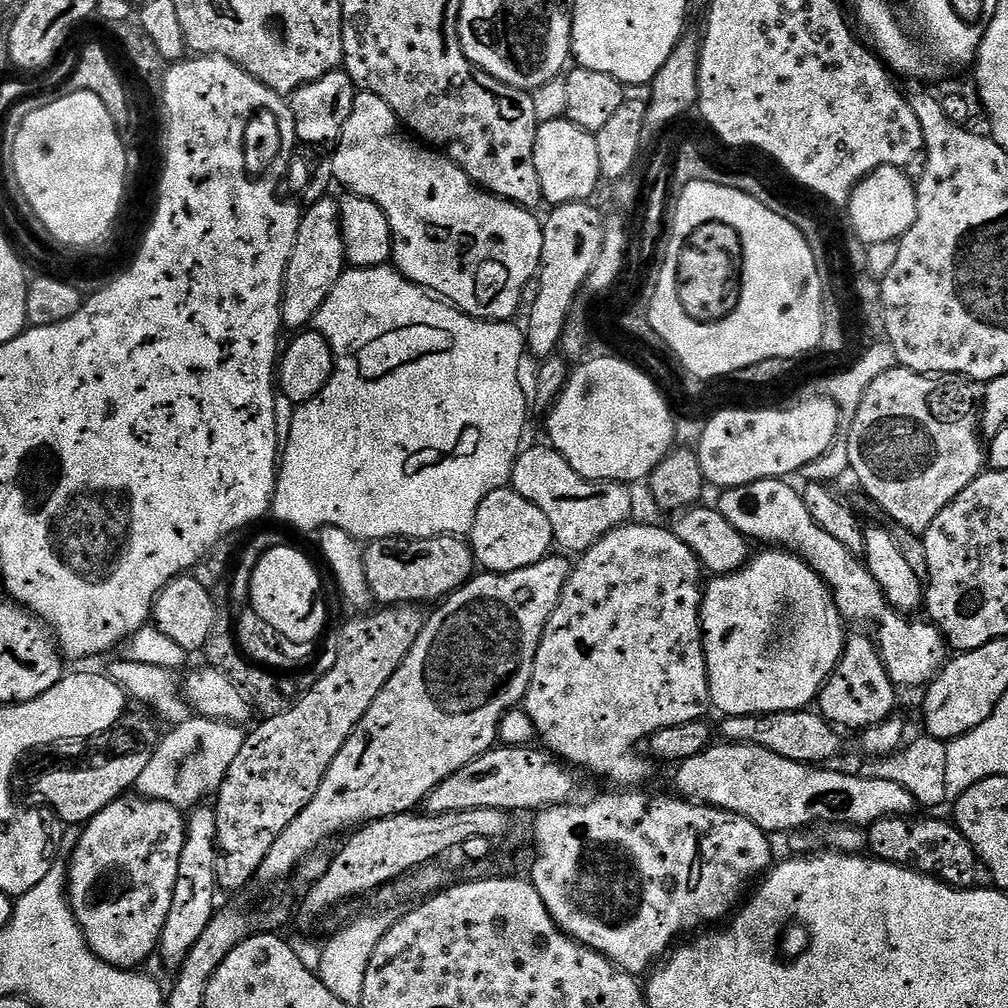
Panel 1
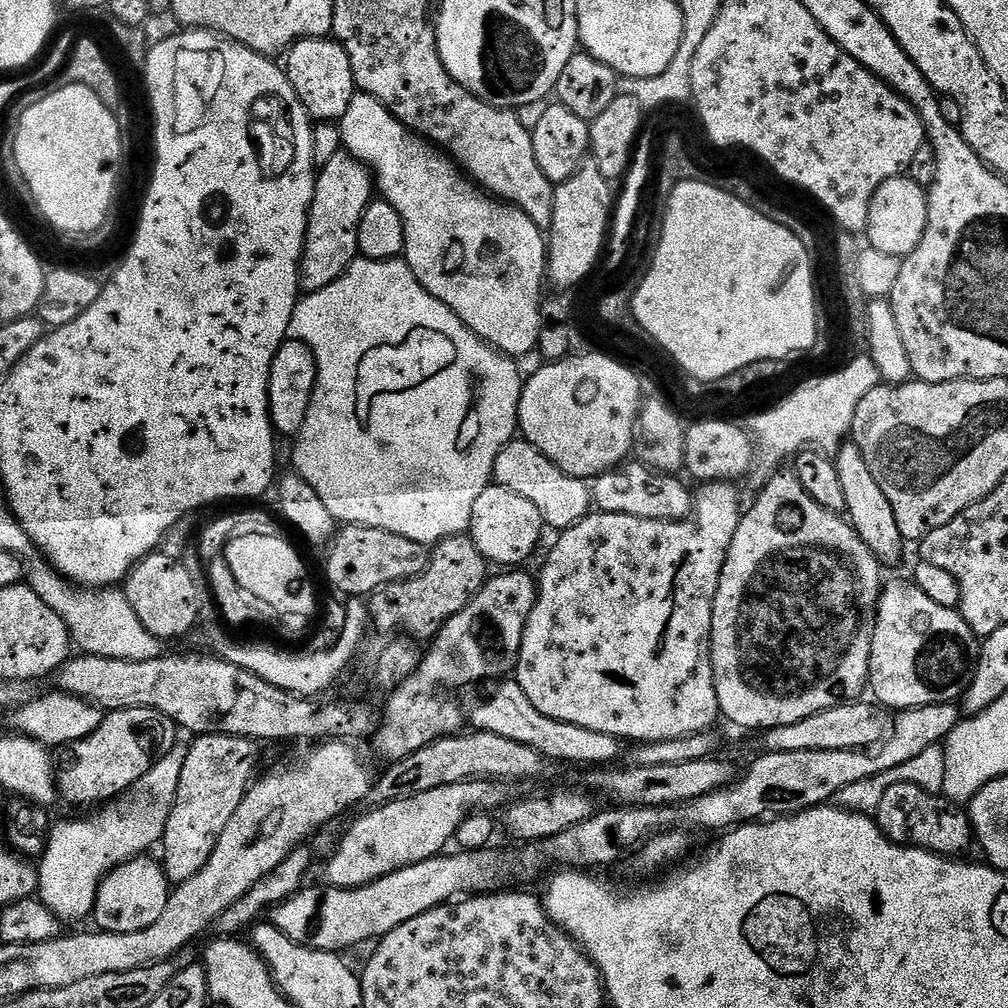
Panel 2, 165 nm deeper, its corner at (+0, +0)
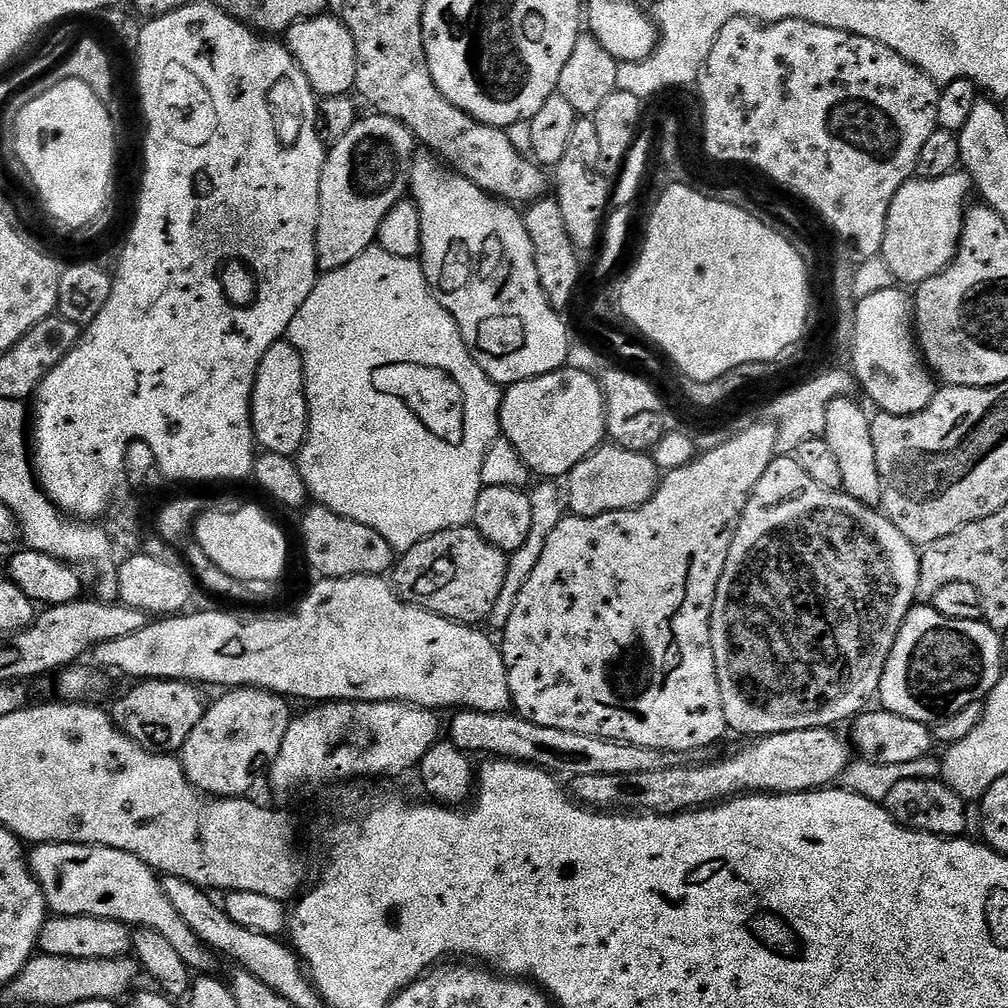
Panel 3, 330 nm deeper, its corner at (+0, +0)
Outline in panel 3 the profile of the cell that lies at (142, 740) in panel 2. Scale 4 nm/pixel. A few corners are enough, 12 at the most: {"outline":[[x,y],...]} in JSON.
{"outline":[[186,680],[137,683],[110,715],[138,746],[179,753],[206,699]]}

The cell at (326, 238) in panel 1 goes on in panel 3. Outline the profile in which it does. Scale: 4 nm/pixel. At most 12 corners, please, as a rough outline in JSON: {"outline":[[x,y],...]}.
{"outline":[[361,115],[327,149],[316,266],[376,244],[409,195],[418,141]]}

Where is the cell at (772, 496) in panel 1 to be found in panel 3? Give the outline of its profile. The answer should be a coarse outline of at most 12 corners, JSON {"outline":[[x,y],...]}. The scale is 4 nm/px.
{"outline":[[914,606],[883,711],[935,726],[1006,675],[1001,633]]}

